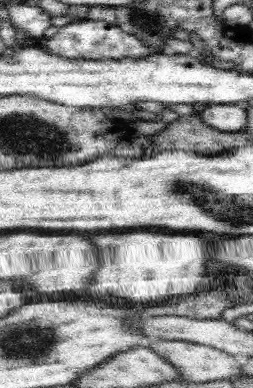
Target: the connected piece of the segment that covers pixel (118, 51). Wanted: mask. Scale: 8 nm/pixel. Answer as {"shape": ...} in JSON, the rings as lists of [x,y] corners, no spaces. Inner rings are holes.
{"shape":[[[73,21],[58,28],[57,34],[47,39],[47,50],[51,53],[71,60],[80,58],[85,60],[111,60],[150,56],[151,53],[163,53],[163,50],[150,50],[145,43],[139,42],[134,35],[123,32],[117,25],[111,26],[105,21]]]}

